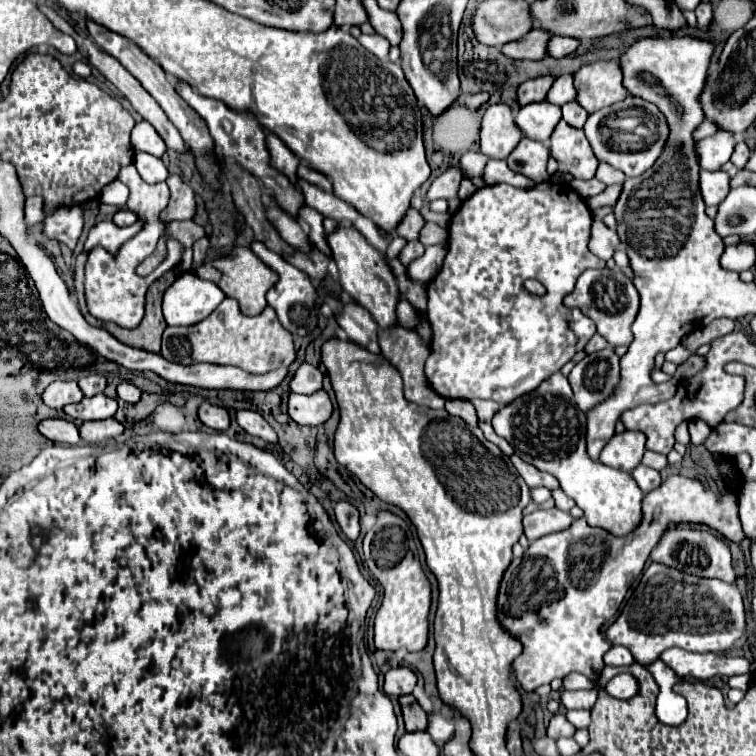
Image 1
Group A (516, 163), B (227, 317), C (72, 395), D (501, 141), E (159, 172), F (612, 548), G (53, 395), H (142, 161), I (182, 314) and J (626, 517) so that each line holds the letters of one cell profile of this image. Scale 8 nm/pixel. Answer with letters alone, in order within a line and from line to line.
A
B
C G
D
E H
F
I
J

